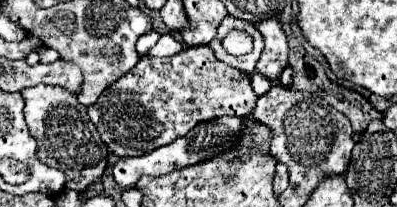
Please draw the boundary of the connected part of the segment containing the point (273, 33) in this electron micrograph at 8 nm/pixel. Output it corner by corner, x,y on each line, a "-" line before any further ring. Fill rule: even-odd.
276,18
256,24
256,30
264,38
264,50
262,50
260,60
256,62
256,72
266,76
268,80
278,80
282,70
288,64
290,48
288,48
286,34

